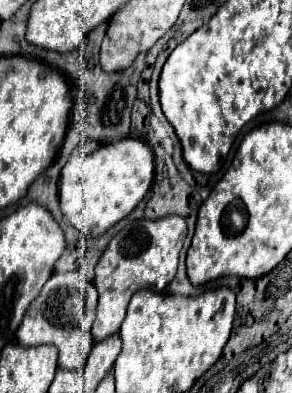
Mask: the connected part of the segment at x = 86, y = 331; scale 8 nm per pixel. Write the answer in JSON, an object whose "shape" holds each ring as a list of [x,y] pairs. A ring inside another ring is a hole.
{"shape":[[[79,270],[73,272],[53,272],[45,282],[39,296],[31,302],[25,318],[17,330],[17,344],[31,348],[39,344],[53,344],[59,350],[59,368],[79,370],[87,362],[93,348],[91,326],[97,310],[97,290],[93,282],[87,282]]]}

